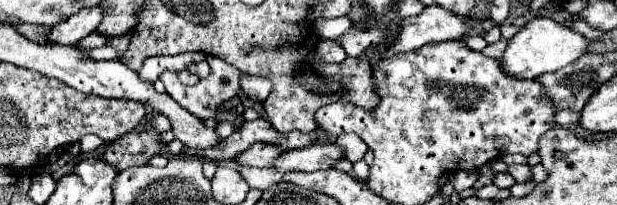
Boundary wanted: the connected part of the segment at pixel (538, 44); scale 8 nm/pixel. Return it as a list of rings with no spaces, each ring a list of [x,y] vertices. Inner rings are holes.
[[[536,17],[526,27],[522,27],[512,39],[508,49],[504,51],[502,65],[506,71],[518,79],[536,79],[544,73],[558,71],[568,63],[578,61],[588,51],[590,41],[576,33],[574,29],[550,19],[550,17]]]

